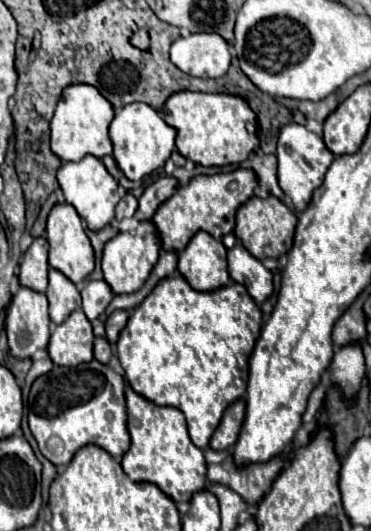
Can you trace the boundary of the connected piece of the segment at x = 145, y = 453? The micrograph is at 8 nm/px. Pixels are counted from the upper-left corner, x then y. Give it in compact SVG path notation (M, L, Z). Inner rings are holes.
M126 387L128 403L128 429L132 445L122 459L122 469L132 481L146 481L158 485L174 503L190 501L196 491L206 483L204 453L190 441L184 413L176 407L158 407L148 399Z

